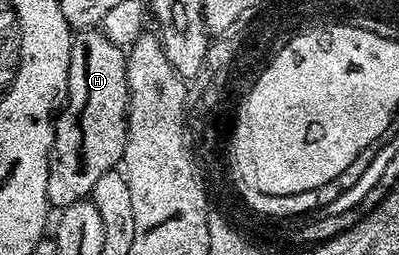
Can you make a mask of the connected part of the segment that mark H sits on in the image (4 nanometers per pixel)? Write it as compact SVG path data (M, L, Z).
M83 29L72 38L71 56L69 57L69 77L67 78L67 97L55 119L55 140L51 146L51 160L49 161L49 185L47 186L47 202L52 208L62 209L73 205L78 199L90 196L93 185L97 185L97 177L101 173L116 170L123 158L123 146L127 140L127 61L124 48L108 42L98 30Z

